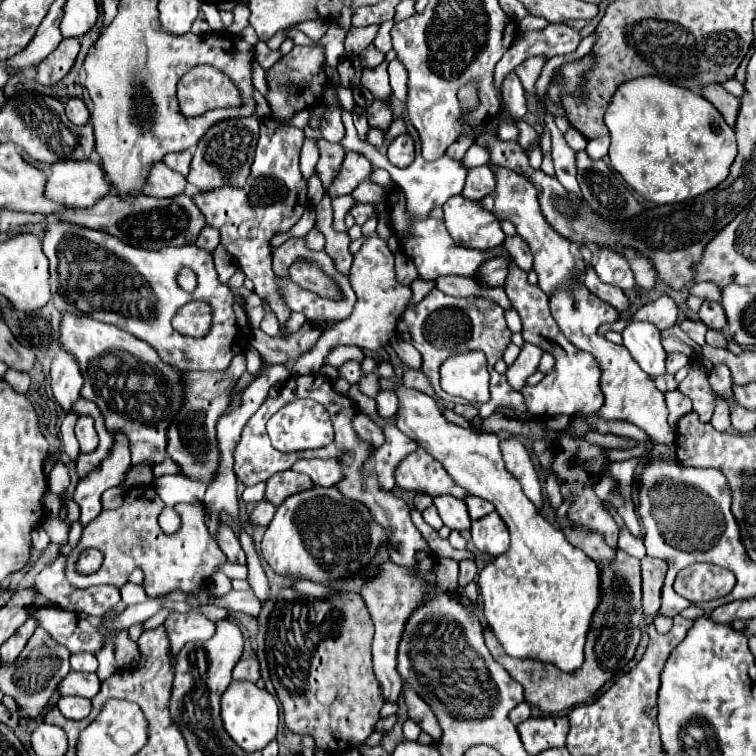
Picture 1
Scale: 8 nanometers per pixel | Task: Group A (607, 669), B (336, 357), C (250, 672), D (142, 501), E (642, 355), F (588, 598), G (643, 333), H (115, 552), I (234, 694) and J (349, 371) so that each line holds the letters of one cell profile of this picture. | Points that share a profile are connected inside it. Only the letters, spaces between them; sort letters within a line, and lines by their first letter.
A
B
C
D H
E G
F
I
J

